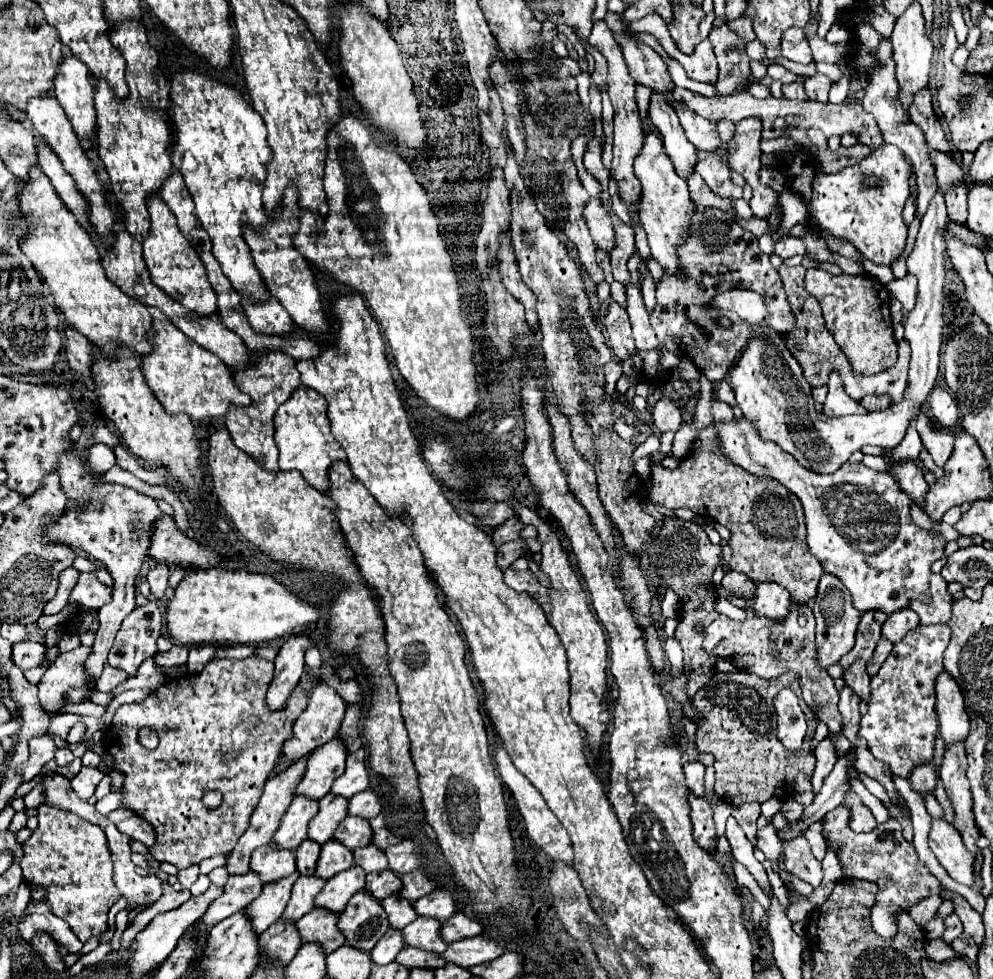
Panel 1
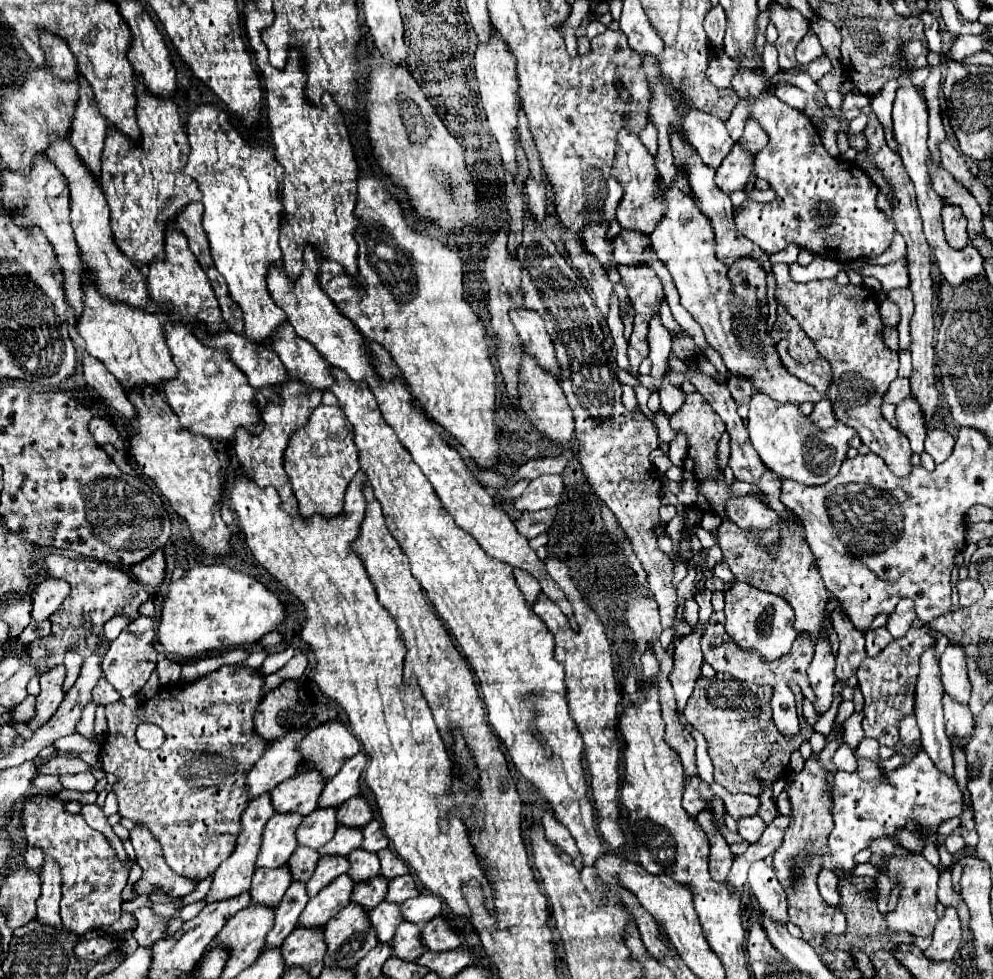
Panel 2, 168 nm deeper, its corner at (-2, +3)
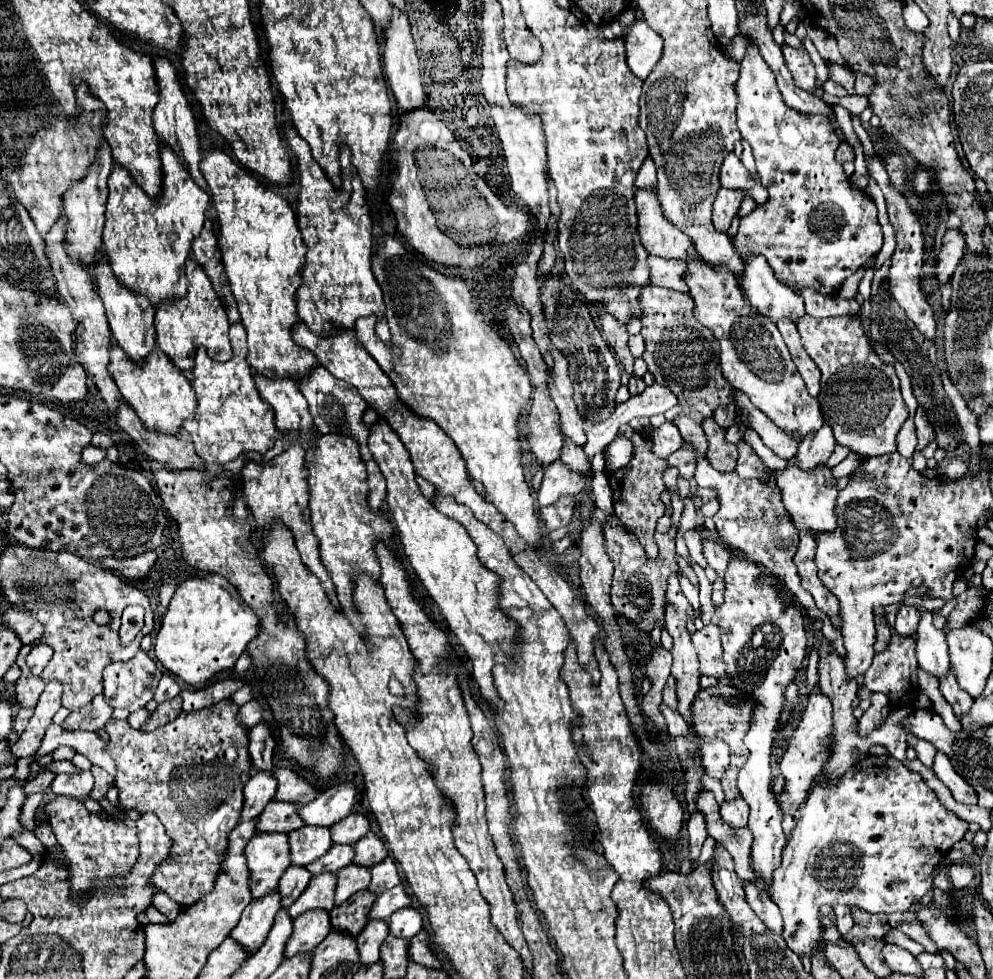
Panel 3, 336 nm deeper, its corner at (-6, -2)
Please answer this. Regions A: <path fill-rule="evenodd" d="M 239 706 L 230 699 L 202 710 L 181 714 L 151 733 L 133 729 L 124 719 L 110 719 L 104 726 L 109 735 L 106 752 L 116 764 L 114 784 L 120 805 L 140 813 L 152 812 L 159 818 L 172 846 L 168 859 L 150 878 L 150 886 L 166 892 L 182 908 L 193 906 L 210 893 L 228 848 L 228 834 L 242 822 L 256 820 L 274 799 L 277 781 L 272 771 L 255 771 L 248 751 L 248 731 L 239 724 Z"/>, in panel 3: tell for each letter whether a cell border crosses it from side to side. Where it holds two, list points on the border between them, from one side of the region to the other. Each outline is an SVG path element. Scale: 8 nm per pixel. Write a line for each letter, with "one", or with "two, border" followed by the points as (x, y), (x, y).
A: two, border (253, 771), (244, 784), (243, 803), (239, 815), (240, 822)

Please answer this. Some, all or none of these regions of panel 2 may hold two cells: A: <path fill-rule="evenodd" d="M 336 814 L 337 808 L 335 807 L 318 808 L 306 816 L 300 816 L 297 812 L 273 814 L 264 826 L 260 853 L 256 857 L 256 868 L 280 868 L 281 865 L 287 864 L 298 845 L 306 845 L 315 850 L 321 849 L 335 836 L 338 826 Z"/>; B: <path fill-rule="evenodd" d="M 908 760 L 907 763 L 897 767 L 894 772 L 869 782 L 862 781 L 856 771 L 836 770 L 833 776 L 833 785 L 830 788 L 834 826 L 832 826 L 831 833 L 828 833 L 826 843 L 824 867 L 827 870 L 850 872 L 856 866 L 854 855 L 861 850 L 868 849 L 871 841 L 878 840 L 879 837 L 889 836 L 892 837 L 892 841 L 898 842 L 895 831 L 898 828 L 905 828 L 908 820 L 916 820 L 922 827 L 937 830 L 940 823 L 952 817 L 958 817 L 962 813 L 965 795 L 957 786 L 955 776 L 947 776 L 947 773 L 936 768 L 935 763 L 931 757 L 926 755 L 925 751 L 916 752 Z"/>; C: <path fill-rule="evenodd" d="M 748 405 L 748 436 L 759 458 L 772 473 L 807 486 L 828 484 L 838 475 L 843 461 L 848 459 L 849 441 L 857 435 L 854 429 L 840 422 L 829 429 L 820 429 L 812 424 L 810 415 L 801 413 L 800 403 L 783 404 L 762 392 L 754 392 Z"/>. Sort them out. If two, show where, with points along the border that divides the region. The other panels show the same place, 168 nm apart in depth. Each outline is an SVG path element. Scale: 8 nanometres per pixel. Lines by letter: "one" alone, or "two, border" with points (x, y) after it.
A: two, border (304, 816), (295, 830), (295, 839), (299, 844)
B: one
C: one

